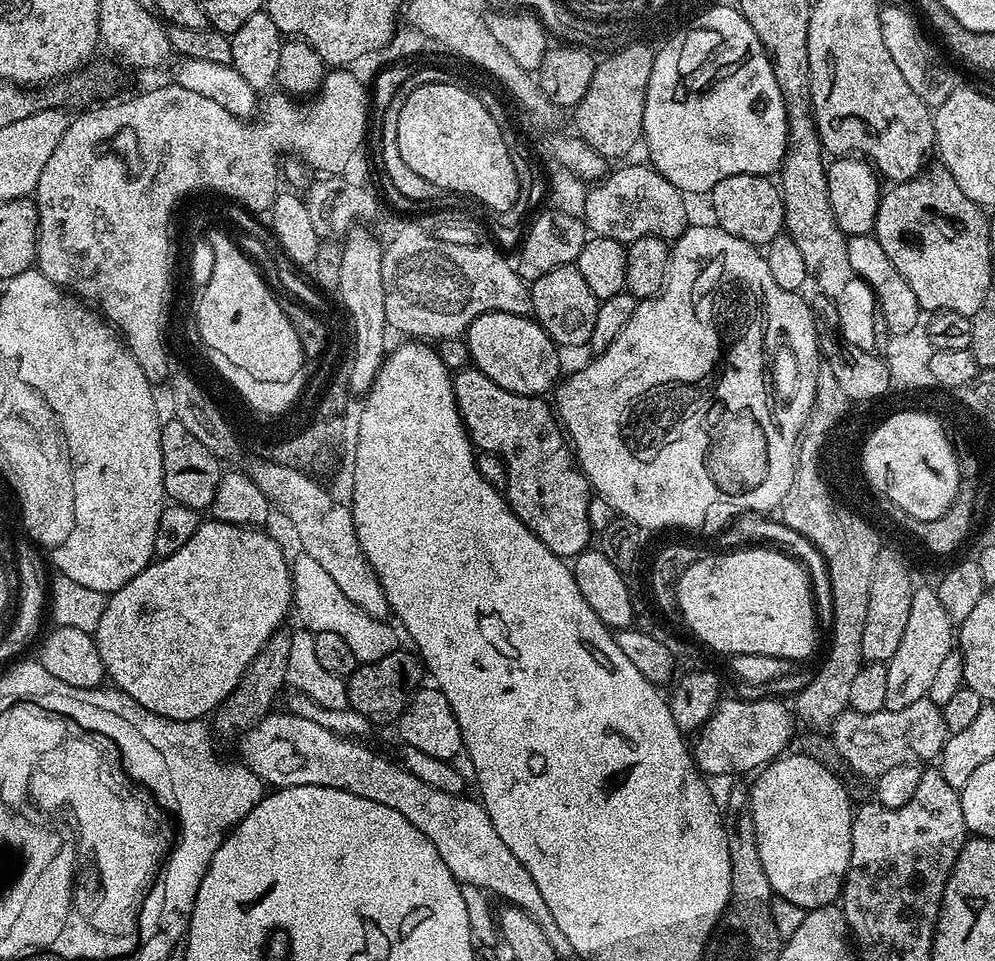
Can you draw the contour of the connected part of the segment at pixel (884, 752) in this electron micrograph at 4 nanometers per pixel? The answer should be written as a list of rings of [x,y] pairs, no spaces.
[[[927,698],[913,702],[903,710],[885,708],[874,714],[858,714],[849,710],[841,714],[830,729],[837,754],[858,775],[869,778],[886,774],[886,770],[894,770],[894,766],[923,765],[925,762],[935,761],[949,735],[941,705]]]

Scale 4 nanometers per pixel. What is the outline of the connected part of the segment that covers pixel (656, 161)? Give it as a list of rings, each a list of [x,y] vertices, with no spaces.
[[[709,6],[704,15],[704,20],[699,20],[695,27],[673,40],[670,36],[663,41],[661,48],[655,49],[650,70],[650,82],[646,86],[646,106],[642,114],[643,147],[648,147],[648,156],[653,168],[660,172],[662,178],[672,183],[685,194],[703,192],[708,194],[716,183],[732,175],[760,175],[771,177],[779,169],[785,154],[788,152],[788,115],[782,98],[782,90],[778,86],[778,78],[774,78],[774,66],[762,46],[758,42],[758,34],[754,34],[754,26],[746,22],[746,18],[739,9],[722,10],[716,6]]]

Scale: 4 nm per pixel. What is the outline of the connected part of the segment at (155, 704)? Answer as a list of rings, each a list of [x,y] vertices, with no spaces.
[[[215,518],[205,519],[198,526],[194,538],[190,538],[190,542],[186,542],[186,546],[182,546],[182,550],[169,556],[153,559],[152,563],[146,565],[137,576],[130,578],[130,582],[126,582],[126,586],[122,586],[107,597],[105,610],[102,611],[102,618],[99,619],[94,633],[98,654],[102,658],[102,666],[107,679],[115,687],[130,694],[130,698],[134,698],[138,702],[138,706],[146,706],[146,710],[171,720],[203,721],[204,715],[207,712],[215,713],[224,703],[224,699],[238,686],[242,674],[248,669],[252,659],[264,649],[268,639],[281,631],[280,623],[290,616],[290,609],[293,607],[292,569],[289,557],[284,557],[279,542],[274,537],[267,536],[263,532],[264,530],[260,526],[227,524]]]

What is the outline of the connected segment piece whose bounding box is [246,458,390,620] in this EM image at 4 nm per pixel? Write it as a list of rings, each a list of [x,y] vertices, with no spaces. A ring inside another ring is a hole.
[[[259,458],[253,459],[253,464],[246,468],[248,477],[256,483],[258,490],[266,494],[269,505],[276,508],[292,523],[296,536],[300,539],[303,555],[314,558],[334,583],[354,606],[366,610],[376,620],[384,620],[389,615],[388,599],[383,586],[378,582],[376,572],[366,562],[366,554],[362,554],[362,546],[358,542],[356,523],[352,517],[351,507],[335,500],[319,479],[305,472],[291,469],[289,466],[278,465]]]

